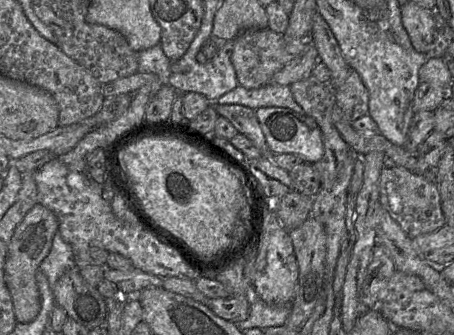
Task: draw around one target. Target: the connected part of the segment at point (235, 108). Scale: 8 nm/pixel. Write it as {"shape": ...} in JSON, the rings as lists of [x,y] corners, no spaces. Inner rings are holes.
{"shape":[[[211,102],[211,106],[215,106],[218,115],[231,122],[240,134],[250,139],[255,147],[260,150],[262,156],[270,155],[271,152],[266,144],[264,133],[256,116],[256,110],[240,104],[216,104],[216,102]]]}

